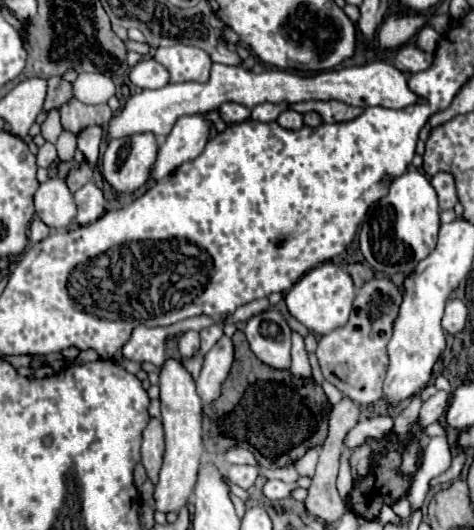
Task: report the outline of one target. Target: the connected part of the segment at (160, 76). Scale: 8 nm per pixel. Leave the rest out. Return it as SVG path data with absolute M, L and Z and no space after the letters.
M146 57L132 67L130 81L140 89L160 89L168 83L168 73L162 65L158 65L158 61Z

